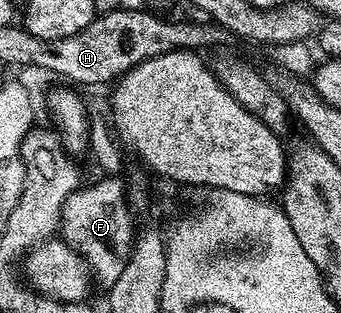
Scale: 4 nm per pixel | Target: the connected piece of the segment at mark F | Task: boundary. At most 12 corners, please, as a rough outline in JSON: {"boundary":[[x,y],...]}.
{"boundary":[[117,176],[83,184],[62,208],[61,240],[110,290],[136,224]]}

